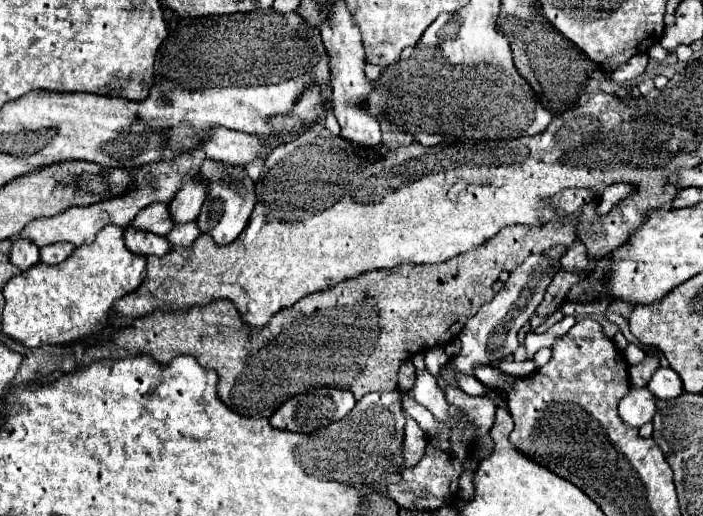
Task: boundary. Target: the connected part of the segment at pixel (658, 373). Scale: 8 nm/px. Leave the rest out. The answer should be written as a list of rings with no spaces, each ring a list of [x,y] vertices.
[[[658,367],[648,383],[648,389],[660,399],[674,399],[684,393],[680,377],[670,367]]]

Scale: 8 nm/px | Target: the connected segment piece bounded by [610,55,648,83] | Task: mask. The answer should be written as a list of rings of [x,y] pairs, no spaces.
[[[634,55],[628,63],[618,67],[616,71],[612,71],[610,79],[616,81],[616,83],[624,83],[624,81],[636,79],[636,77],[640,77],[646,71],[646,65],[648,65],[648,55]]]

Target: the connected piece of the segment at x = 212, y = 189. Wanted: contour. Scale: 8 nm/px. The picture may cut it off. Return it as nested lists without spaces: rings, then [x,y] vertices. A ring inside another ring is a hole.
[[[204,159],[198,173],[200,179],[208,185],[206,201],[202,205],[202,211],[196,219],[202,233],[210,235],[216,245],[228,245],[232,243],[248,225],[250,213],[256,205],[256,193],[252,189],[252,179],[246,175],[244,167],[228,165],[228,163],[216,163],[210,159]]]

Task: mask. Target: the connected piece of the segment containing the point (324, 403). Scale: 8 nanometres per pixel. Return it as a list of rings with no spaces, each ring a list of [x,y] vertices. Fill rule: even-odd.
[[[320,387],[288,399],[270,417],[270,425],[282,431],[312,433],[320,427],[340,421],[354,405],[356,399],[350,391]]]

